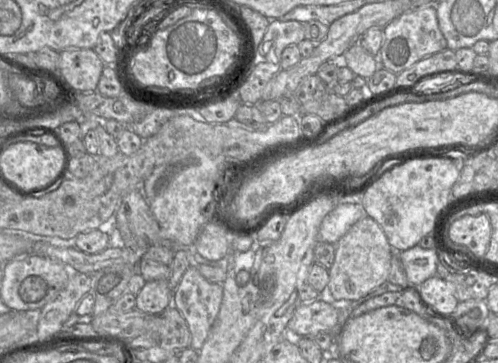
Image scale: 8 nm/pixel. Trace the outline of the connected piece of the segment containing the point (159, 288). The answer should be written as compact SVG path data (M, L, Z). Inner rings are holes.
M168 280L147 281L136 295L136 309L159 315L172 304L172 294Z

